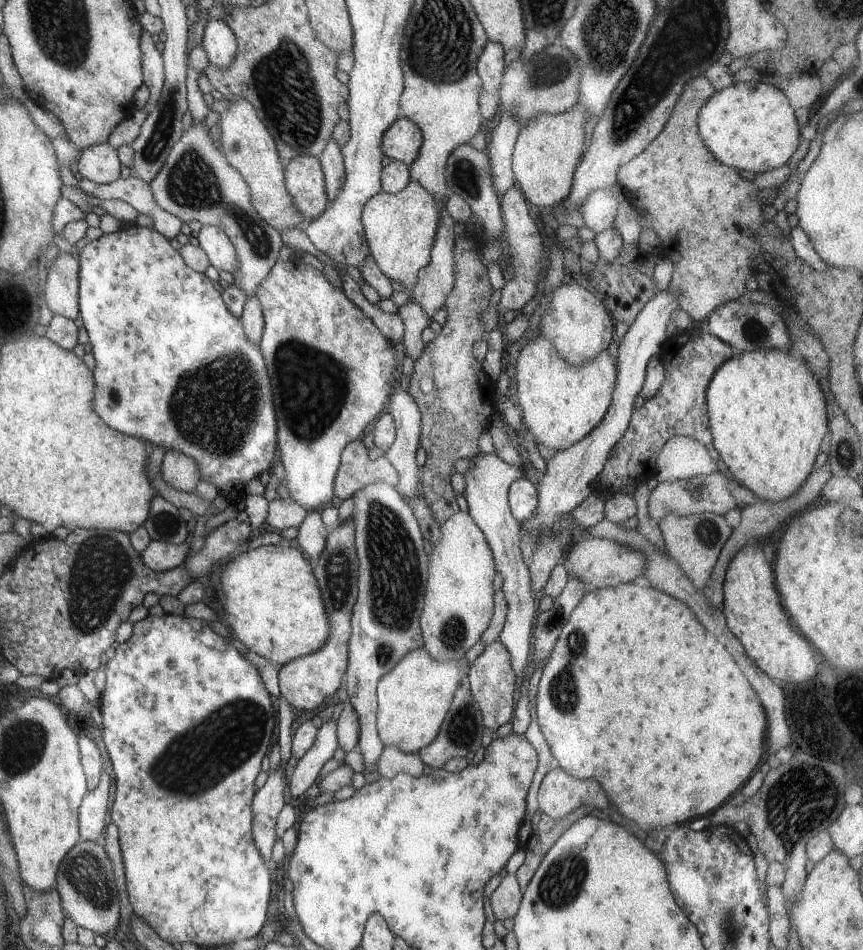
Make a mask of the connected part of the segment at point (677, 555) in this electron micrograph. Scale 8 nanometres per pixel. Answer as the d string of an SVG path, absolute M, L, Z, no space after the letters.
M699 512L693 515L675 516L667 514L659 520L658 527L664 540L664 550L671 560L683 570L696 589L701 590L709 580L713 565L717 562L721 547L731 536L731 528L723 515Z

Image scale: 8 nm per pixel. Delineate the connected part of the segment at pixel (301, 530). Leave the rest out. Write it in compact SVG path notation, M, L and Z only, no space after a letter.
M314 509L307 511L305 518L299 524L295 540L301 552L307 558L313 558L323 550L328 532L329 529L323 524L320 513Z

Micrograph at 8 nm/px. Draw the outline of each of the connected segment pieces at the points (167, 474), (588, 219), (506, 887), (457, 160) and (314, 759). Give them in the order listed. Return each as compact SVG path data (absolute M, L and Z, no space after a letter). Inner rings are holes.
M175 450L165 451L160 464L160 474L167 486L185 494L194 493L195 485L200 479L197 464Z
M619 184L589 192L579 210L585 227L595 234L609 228L615 220L617 204L625 198L626 192Z
M507 873L489 896L490 907L496 921L513 918L522 897L522 891L513 873Z
M469 141L459 144L457 148L451 150L451 154L446 158L444 176L448 193L453 193L464 200L471 212L477 216L477 220L481 222L480 234L485 232L491 240L499 240L503 226L500 197L493 190L491 168L489 168L489 158L487 158L485 150L474 149L469 145Z
M329 720L321 723L316 729L313 746L299 758L293 773L289 776L291 798L297 800L313 782L317 782L321 766L333 756L337 748L336 722Z

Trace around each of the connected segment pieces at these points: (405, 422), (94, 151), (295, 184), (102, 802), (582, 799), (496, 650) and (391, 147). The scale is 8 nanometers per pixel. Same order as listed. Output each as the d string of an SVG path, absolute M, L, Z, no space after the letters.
M395 379L393 383L393 390L387 401L386 410L393 419L396 433L393 444L387 448L387 452L384 452L384 456L398 475L398 481L396 485L394 485L395 492L397 492L399 496L407 497L408 500L411 501L417 496L417 492L420 492L418 489L420 478L417 478L420 469L415 462L415 455L420 437L420 412L413 398L411 398L408 393L401 390L398 379Z
M103 143L82 149L75 170L79 172L81 179L105 184L120 177L121 164L117 151L108 143Z
M297 155L284 163L284 184L304 223L317 218L327 207L323 172L318 158Z
M101 771L99 784L85 791L78 808L78 840L98 842L103 836L111 780Z
M559 766L549 769L545 773L538 787L536 800L539 813L545 813L553 820L563 818L574 808L583 804L589 804L590 808L607 808L605 792L601 790L601 786L593 778L573 778Z
M499 640L484 646L483 652L468 665L468 673L464 682L477 702L482 714L482 724L485 730L496 731L503 723L510 722L513 716L514 674L511 670L509 652Z
M400 116L383 132L381 150L391 160L409 166L415 160L421 143L422 134L419 127Z

